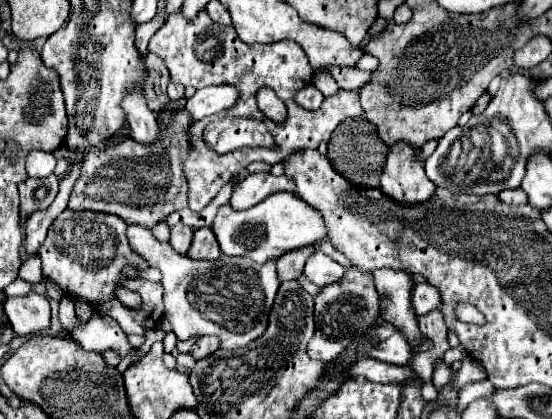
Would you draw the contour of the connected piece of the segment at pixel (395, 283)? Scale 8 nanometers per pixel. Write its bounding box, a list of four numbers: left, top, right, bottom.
[373,269,433,357]

